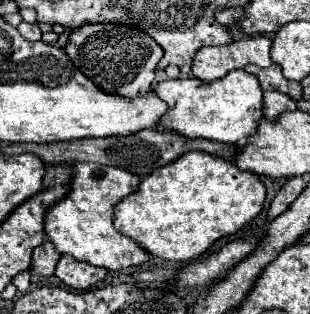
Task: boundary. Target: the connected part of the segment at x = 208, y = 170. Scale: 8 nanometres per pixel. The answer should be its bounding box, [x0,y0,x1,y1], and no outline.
[114,150,266,262]

